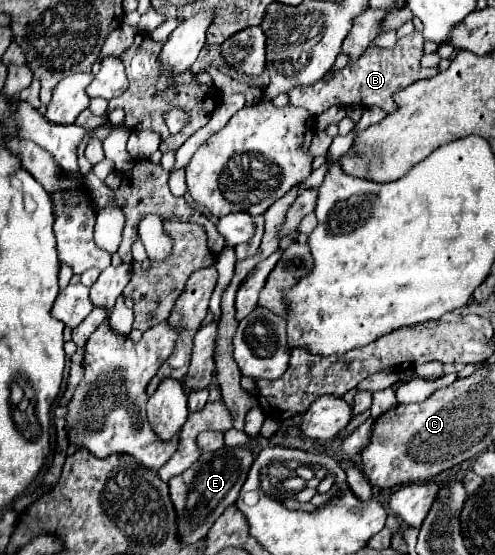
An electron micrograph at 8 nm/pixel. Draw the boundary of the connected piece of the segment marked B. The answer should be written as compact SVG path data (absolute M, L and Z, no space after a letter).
M414 31L402 39L396 41L396 45L392 49L380 49L370 45L362 57L350 65L346 65L344 69L338 69L332 73L332 77L328 81L320 79L314 85L308 87L294 87L290 89L288 101L296 107L304 107L308 109L312 115L322 115L326 109L330 109L332 105L340 105L340 107L348 107L348 105L360 105L360 107L382 107L386 113L396 109L394 103L394 93L416 83L422 79L430 79L438 73L438 69L424 69L420 67L420 59L422 59L422 33Z

